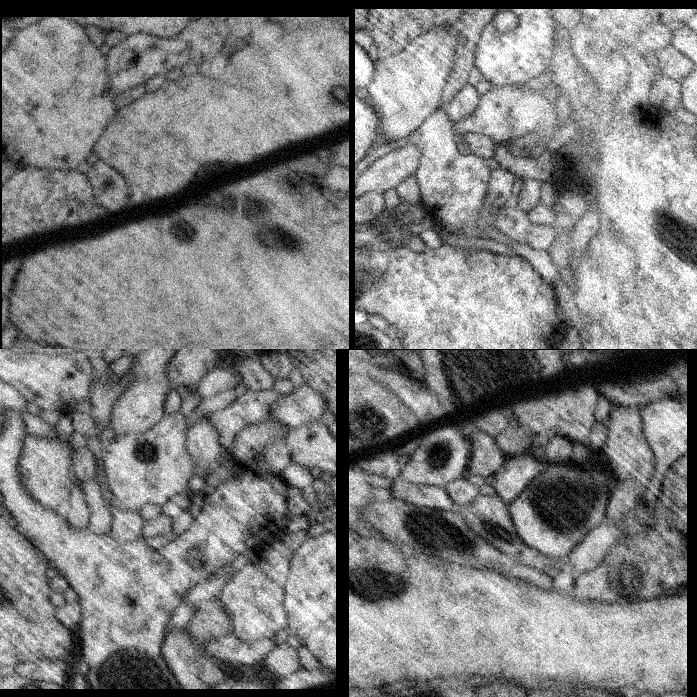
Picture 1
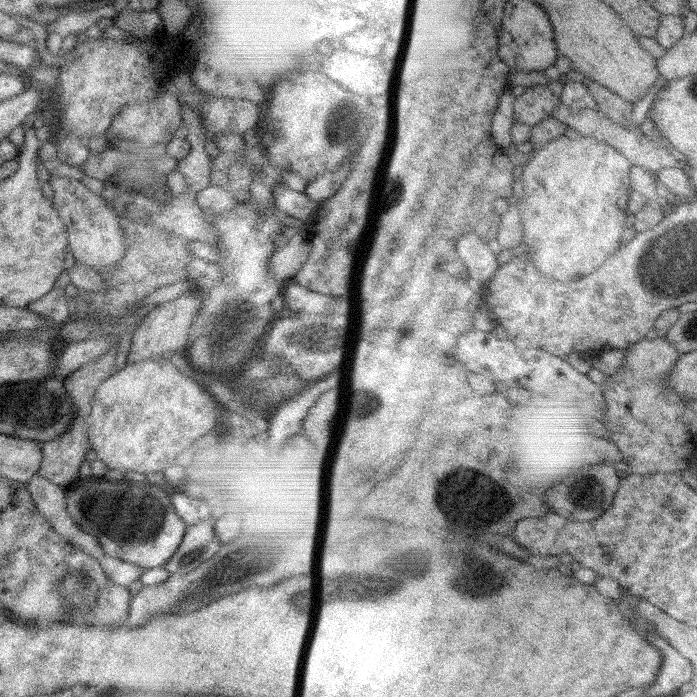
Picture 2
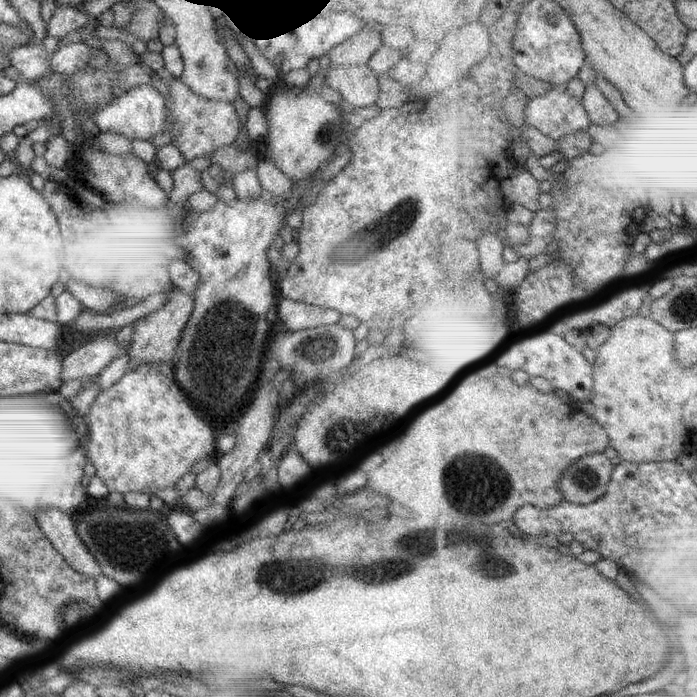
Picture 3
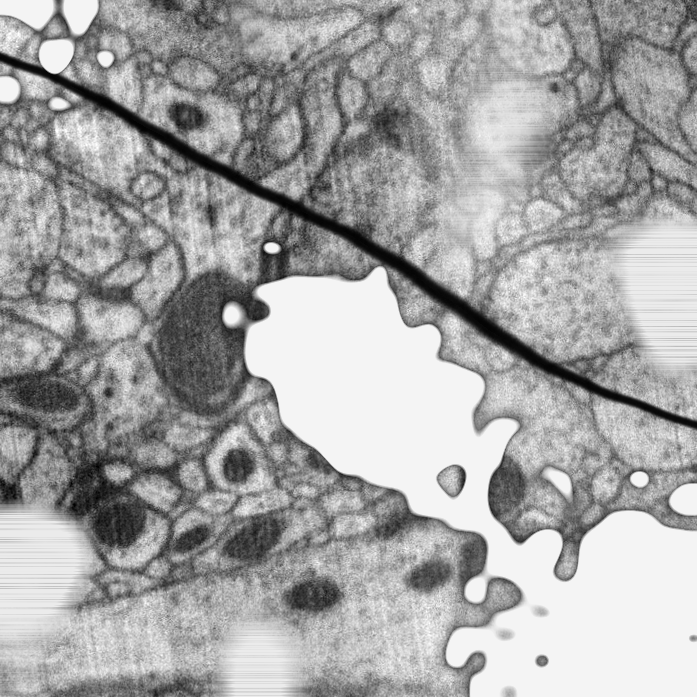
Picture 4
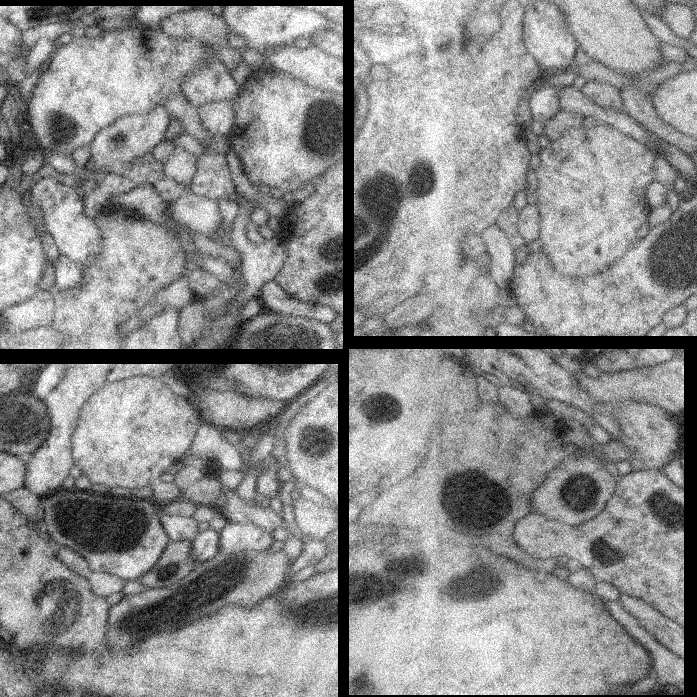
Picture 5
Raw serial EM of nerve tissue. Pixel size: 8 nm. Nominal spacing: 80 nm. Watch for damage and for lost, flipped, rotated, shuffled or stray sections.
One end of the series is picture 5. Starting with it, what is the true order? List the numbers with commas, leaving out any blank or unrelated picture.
5, 2, 3, 1, 4

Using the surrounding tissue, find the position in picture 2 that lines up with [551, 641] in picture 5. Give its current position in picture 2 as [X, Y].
[555, 641]

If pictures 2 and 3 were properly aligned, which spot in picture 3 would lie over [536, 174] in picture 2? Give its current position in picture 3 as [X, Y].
[559, 191]

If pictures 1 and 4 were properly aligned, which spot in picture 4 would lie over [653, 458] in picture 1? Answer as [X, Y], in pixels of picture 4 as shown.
[27, 479]

